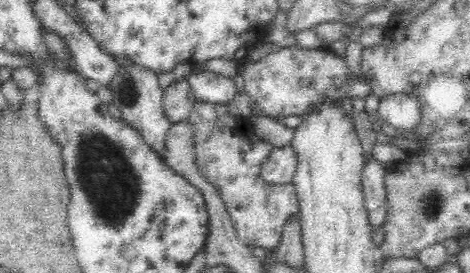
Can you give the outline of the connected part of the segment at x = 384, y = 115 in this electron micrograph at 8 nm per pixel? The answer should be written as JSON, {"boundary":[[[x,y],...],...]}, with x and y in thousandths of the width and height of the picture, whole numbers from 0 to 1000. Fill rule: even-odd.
{"boundary":[[[832,337],[809,355],[800,421],[811,451],[868,491],[889,447],[891,403],[891,374],[879,352]]]}

